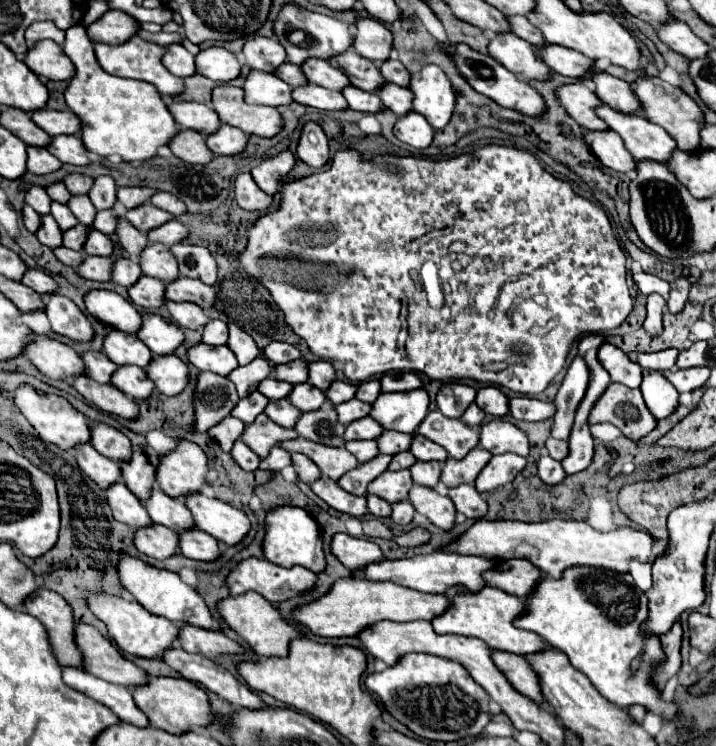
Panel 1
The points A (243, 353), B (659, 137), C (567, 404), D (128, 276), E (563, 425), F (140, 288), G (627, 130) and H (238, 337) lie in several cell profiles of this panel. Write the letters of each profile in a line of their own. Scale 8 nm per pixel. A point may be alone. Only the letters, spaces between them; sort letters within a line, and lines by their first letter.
A H
B G
C E
D
F

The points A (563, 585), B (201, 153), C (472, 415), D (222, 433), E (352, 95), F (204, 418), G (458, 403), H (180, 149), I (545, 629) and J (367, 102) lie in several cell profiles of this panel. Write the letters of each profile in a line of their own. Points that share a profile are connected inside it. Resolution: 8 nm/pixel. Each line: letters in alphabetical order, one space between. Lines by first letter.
A I
B H
C
D
E J
F
G

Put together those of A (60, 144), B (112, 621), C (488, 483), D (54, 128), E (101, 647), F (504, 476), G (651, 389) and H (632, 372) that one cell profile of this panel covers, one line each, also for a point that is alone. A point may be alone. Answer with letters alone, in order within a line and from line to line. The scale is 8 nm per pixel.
A
B
C F
D
E
G
H

